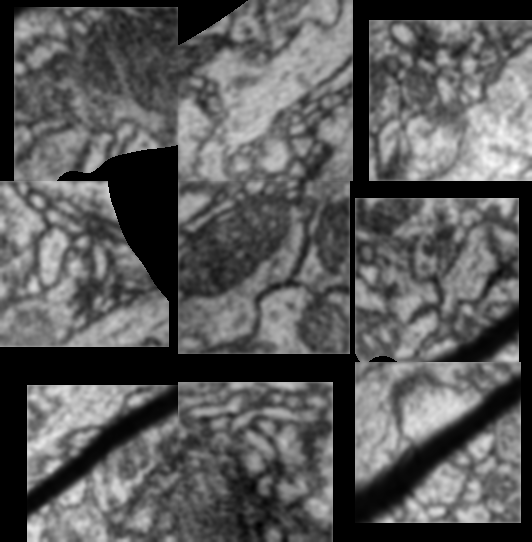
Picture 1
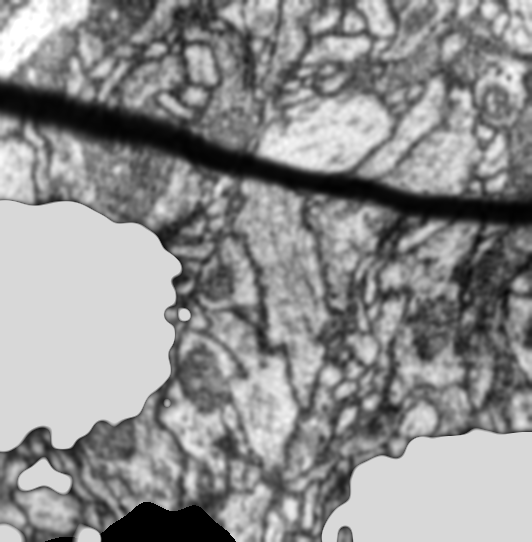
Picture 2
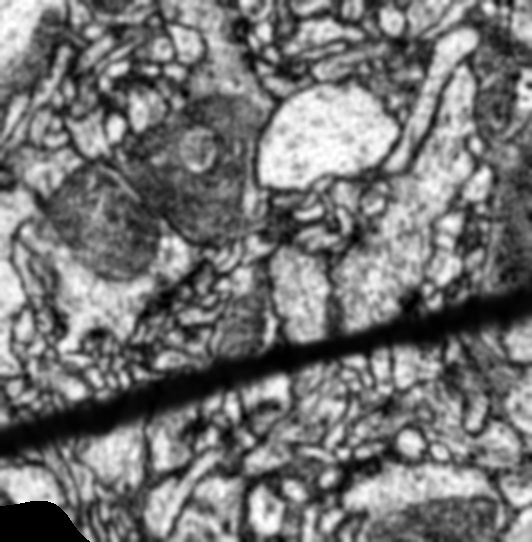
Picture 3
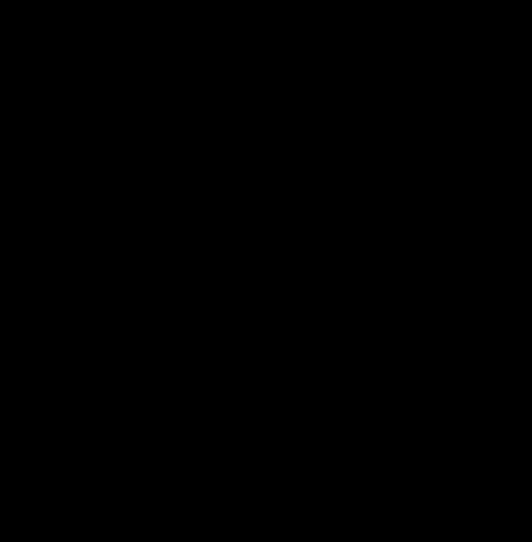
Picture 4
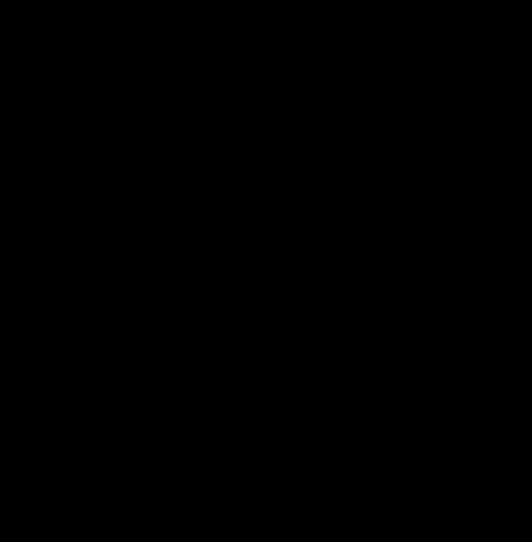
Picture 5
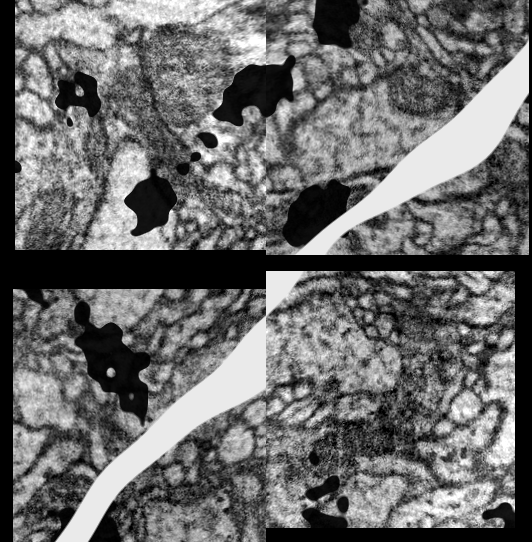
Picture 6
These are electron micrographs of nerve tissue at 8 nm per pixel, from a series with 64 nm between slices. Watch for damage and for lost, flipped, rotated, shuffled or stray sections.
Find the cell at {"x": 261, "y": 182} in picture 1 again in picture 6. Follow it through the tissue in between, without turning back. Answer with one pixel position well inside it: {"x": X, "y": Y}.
{"x": 394, "y": 36}

